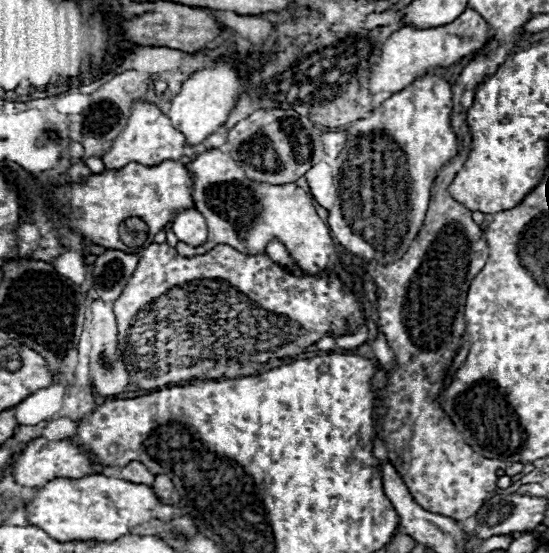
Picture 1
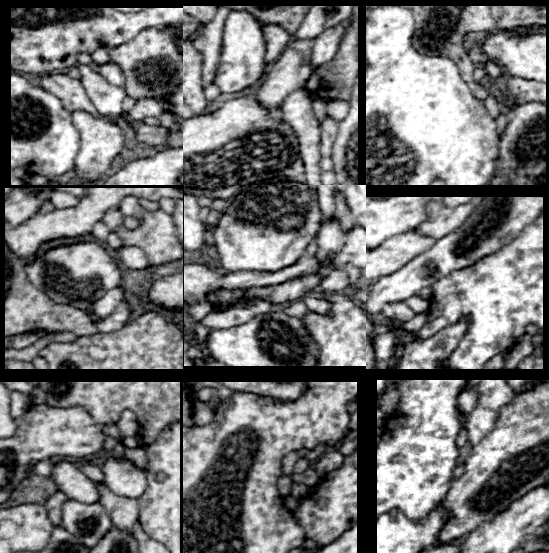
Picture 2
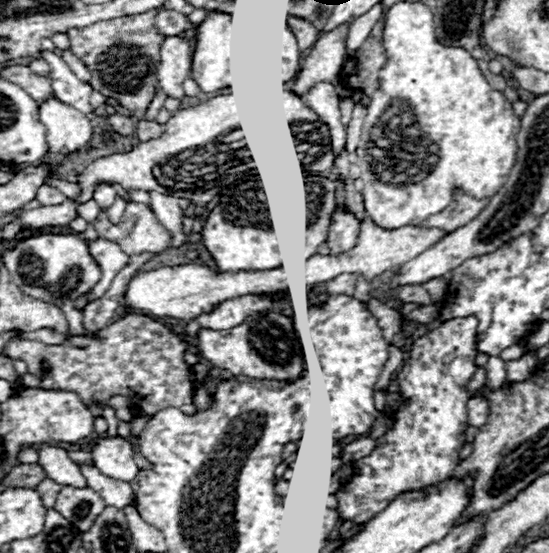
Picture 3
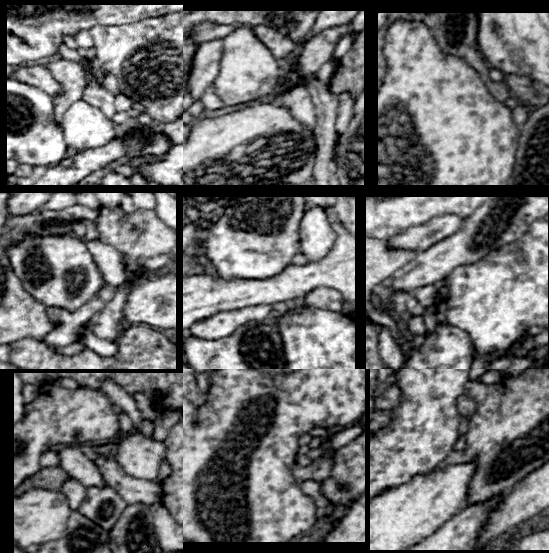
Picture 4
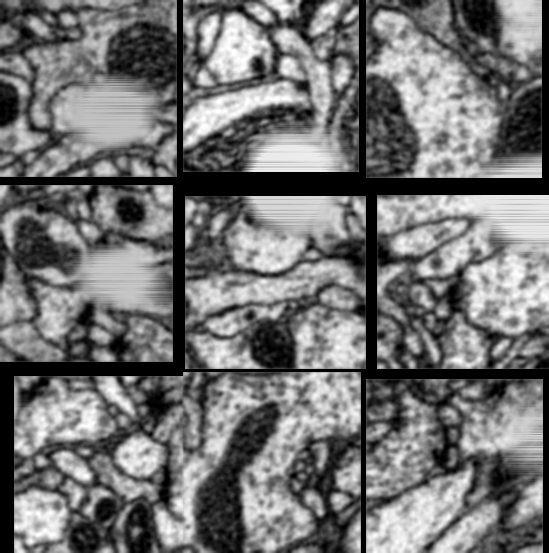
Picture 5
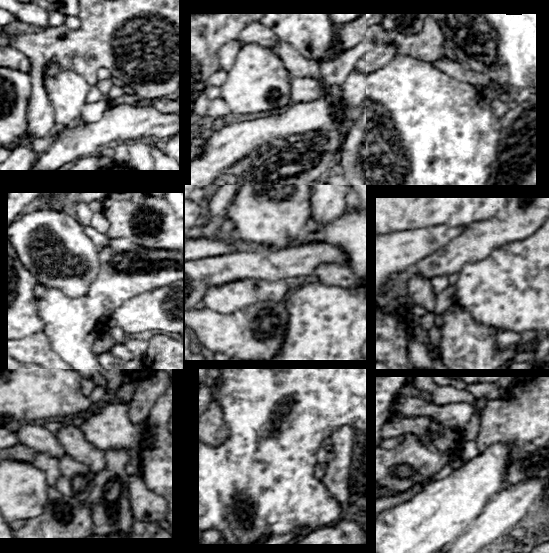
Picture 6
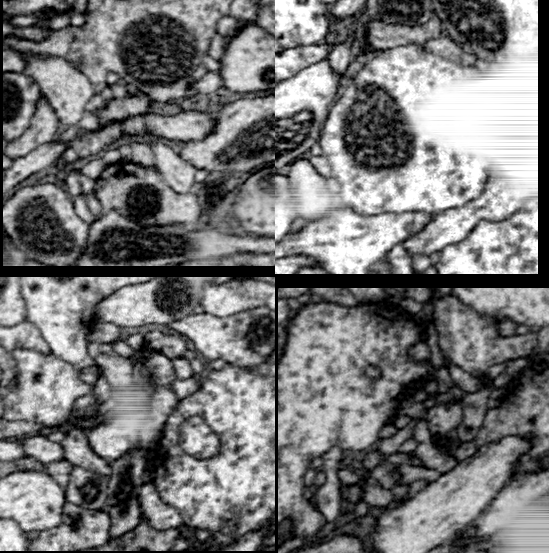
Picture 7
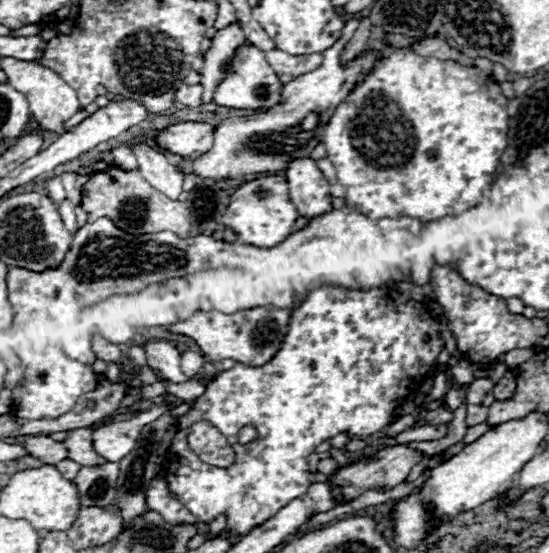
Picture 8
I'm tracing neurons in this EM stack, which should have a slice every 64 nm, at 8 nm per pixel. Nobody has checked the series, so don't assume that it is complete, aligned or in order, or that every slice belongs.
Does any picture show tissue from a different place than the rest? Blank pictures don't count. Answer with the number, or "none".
1

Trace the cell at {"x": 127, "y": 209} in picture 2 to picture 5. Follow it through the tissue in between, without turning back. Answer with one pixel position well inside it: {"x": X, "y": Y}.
{"x": 104, "y": 170}

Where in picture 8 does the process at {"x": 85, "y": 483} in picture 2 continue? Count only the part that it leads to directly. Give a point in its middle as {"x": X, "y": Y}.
{"x": 51, "y": 452}

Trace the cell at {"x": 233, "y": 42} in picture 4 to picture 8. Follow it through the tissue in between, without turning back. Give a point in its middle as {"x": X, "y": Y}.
{"x": 254, "y": 85}

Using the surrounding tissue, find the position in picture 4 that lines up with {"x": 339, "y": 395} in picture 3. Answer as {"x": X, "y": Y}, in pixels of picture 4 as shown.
{"x": 329, "y": 383}

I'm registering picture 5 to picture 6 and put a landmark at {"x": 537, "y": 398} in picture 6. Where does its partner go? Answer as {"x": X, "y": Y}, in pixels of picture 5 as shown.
{"x": 520, "y": 400}

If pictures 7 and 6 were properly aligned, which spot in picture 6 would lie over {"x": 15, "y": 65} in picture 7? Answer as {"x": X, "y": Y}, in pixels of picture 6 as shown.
{"x": 8, "y": 62}

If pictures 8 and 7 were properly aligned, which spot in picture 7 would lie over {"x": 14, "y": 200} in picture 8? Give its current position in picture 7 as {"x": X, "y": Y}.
{"x": 25, "y": 187}

